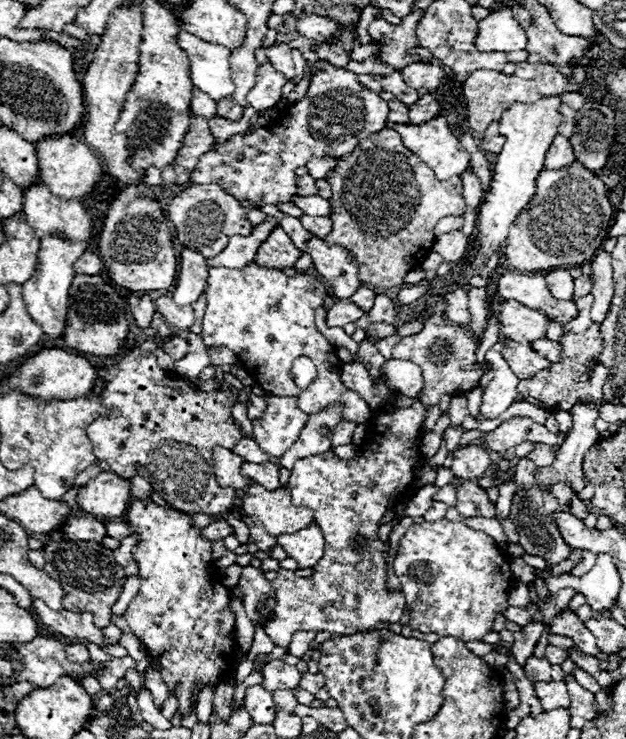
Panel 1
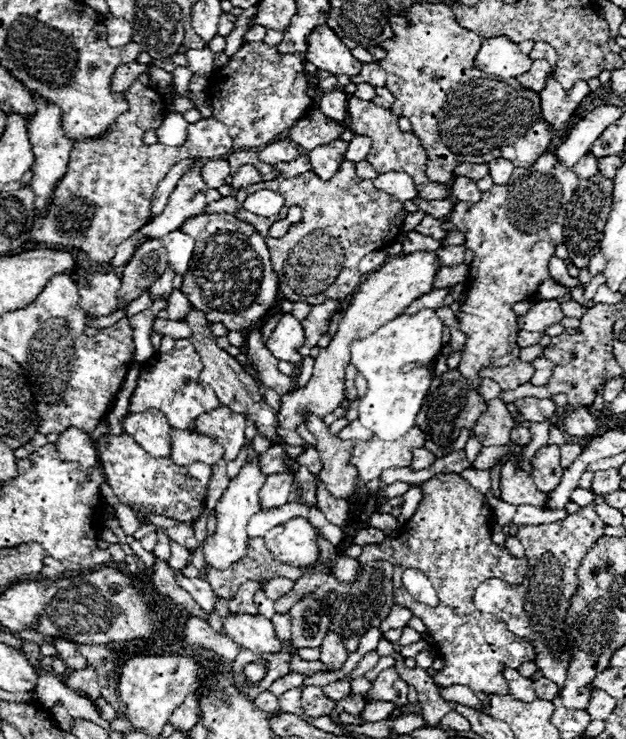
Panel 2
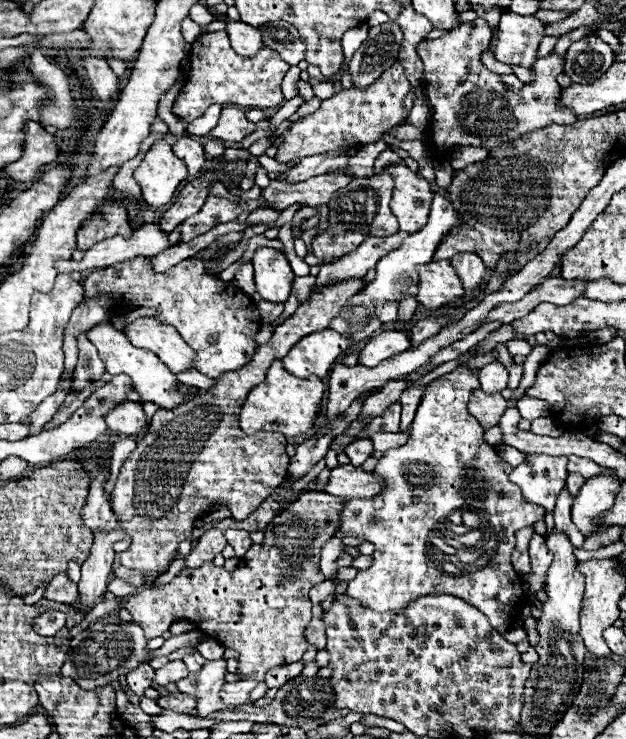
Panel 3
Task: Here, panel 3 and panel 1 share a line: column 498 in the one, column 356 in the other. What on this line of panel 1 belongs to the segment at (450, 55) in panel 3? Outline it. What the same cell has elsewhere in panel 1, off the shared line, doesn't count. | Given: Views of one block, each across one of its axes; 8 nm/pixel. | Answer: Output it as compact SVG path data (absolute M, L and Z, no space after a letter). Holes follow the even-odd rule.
M322 62L314 72L304 100L284 108L270 128L258 128L252 134L236 134L224 146L202 154L190 184L212 182L238 200L252 200L258 204L290 202L290 196L296 194L294 170L298 166L304 166L312 156L340 158L350 154L360 140L386 128L386 118L386 100L364 88L356 74Z

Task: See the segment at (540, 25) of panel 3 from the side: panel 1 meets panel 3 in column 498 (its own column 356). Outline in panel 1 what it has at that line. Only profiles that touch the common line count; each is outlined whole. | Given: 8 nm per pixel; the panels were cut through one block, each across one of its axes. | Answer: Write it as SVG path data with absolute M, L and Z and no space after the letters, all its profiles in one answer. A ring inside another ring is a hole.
M356 32L354 36L356 36L356 40L354 40L354 46L352 46L352 52L350 52L350 60L362 62L362 60L366 60L368 56L372 56L372 54L376 54L376 52L382 50L382 42L374 40L374 44L362 44L360 38L358 38L358 32Z

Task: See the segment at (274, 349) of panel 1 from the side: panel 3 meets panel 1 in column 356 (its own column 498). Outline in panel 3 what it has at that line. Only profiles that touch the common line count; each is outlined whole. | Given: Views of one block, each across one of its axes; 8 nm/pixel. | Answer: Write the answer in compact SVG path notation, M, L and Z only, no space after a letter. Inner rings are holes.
M474 390L470 398L470 414L480 420L484 430L496 426L502 414L506 412L506 408L508 408L508 402L500 394L490 396L490 394L484 394L482 390Z

